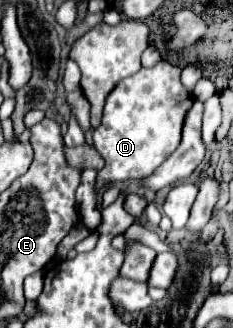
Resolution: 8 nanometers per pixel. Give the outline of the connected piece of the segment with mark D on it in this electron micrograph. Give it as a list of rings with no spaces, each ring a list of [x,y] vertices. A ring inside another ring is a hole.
[[[159,61],[155,67],[123,79],[109,93],[103,121],[93,131],[95,149],[105,159],[105,167],[95,179],[95,193],[119,181],[145,179],[179,147],[183,121],[193,105],[193,93],[183,87],[179,75],[181,67]]]

